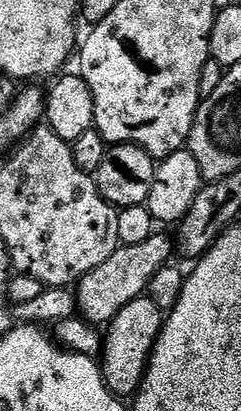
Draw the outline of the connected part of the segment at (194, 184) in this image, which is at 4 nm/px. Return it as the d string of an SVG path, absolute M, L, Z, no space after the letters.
M190 148L178 149L177 152L162 158L155 167L153 187L149 187L147 204L118 210L117 235L119 236L119 244L145 243L145 239L149 239L152 233L156 232L155 221L164 221L167 225L172 224L171 226L182 221L183 216L189 211L189 207L193 207L193 199L197 199L204 184L203 172L197 159L193 159Z

